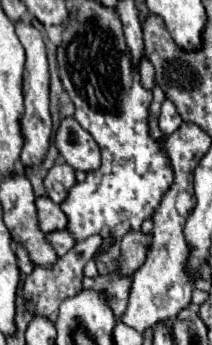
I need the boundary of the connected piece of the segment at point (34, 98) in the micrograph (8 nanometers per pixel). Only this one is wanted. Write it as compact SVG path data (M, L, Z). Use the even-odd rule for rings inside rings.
M22 20L16 22L16 34L26 50L26 68L24 68L24 114L20 118L20 130L24 136L24 148L20 154L20 160L24 166L40 166L46 150L50 146L50 134L52 134L52 118L50 118L50 98L48 98L48 60L46 60L46 46L42 40L42 34Z

